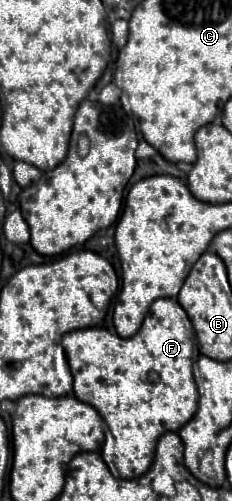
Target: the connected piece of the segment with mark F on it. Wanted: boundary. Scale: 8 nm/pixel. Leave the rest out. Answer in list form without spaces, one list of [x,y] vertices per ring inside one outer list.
[[[177,298],[155,300],[139,332],[131,338],[121,338],[105,328],[73,330],[63,336],[61,346],[65,348],[65,356],[75,378],[75,396],[97,408],[97,412],[103,416],[106,428],[101,456],[103,460],[104,456],[112,456],[120,478],[143,476],[153,462],[159,436],[165,432],[179,432],[197,412],[199,394],[193,380],[195,336],[191,320],[179,306]]]

